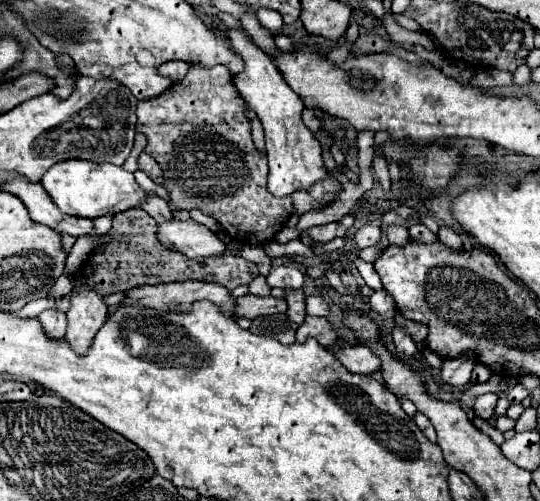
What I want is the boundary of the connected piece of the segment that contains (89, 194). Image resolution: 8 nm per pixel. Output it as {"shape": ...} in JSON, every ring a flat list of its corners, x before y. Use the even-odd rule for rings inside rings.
{"shape":[[67,160,53,164,45,172,41,184,61,212,83,218,119,214,123,210,137,208,139,200,143,200,145,196,145,190,135,182,131,172,115,164,95,164,87,160]]}

